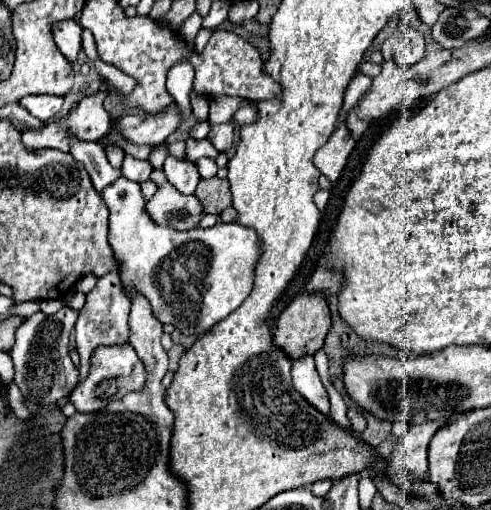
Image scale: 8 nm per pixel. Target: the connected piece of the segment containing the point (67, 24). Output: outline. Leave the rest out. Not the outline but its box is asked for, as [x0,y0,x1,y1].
[52,20,82,62]

